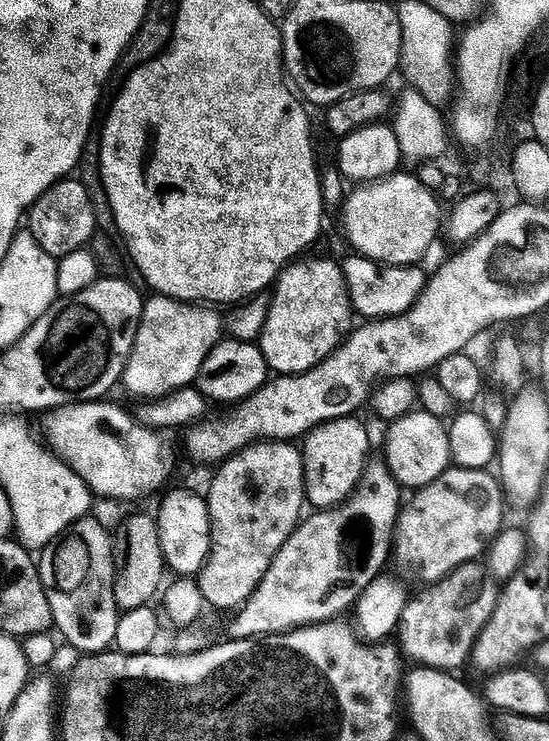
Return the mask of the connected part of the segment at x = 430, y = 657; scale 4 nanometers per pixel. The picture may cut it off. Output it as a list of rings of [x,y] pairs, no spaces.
[[[473,562],[458,566],[446,578],[436,584],[427,585],[423,589],[425,592],[420,592],[417,596],[415,593],[405,606],[398,629],[398,644],[403,655],[407,659],[409,656],[413,665],[437,668],[443,672],[455,673],[460,670],[456,668],[467,665],[472,655],[472,647],[476,645],[477,638],[482,634],[486,622],[490,622],[492,611],[496,608],[497,597],[494,592],[492,596],[491,584],[494,584],[494,580],[489,569],[483,563]]]

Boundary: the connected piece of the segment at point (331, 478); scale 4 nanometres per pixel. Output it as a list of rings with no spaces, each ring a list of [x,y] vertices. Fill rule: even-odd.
[[[350,416],[319,424],[314,431],[303,437],[304,491],[307,503],[313,509],[336,508],[355,492],[364,469],[370,462],[368,447],[371,444],[367,426],[360,418]]]

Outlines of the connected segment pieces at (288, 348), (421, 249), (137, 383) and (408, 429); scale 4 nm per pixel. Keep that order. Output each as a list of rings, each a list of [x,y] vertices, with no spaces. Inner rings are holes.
[[[307,260],[293,262],[280,273],[274,285],[276,296],[271,297],[270,314],[266,318],[266,326],[258,341],[260,353],[266,358],[269,369],[281,376],[300,376],[303,372],[309,372],[330,353],[335,352],[354,328],[354,309],[348,296],[343,267],[332,260]]]
[[[416,174],[385,176],[383,180],[365,183],[344,204],[344,232],[348,240],[357,248],[361,257],[376,261],[379,265],[419,265],[420,259],[432,248],[436,235],[440,232],[441,201],[437,193],[426,186]]]
[[[152,294],[144,301],[142,318],[138,326],[136,341],[128,364],[124,367],[123,387],[128,387],[140,398],[159,398],[177,388],[195,385],[198,374],[202,370],[202,362],[211,354],[213,348],[220,343],[226,332],[226,324],[215,307],[205,306],[199,302],[175,300],[169,296]]]
[[[413,410],[407,415],[391,421],[388,445],[382,453],[388,471],[392,473],[401,489],[419,490],[434,482],[453,463],[450,452],[450,438],[445,421],[423,410]]]

